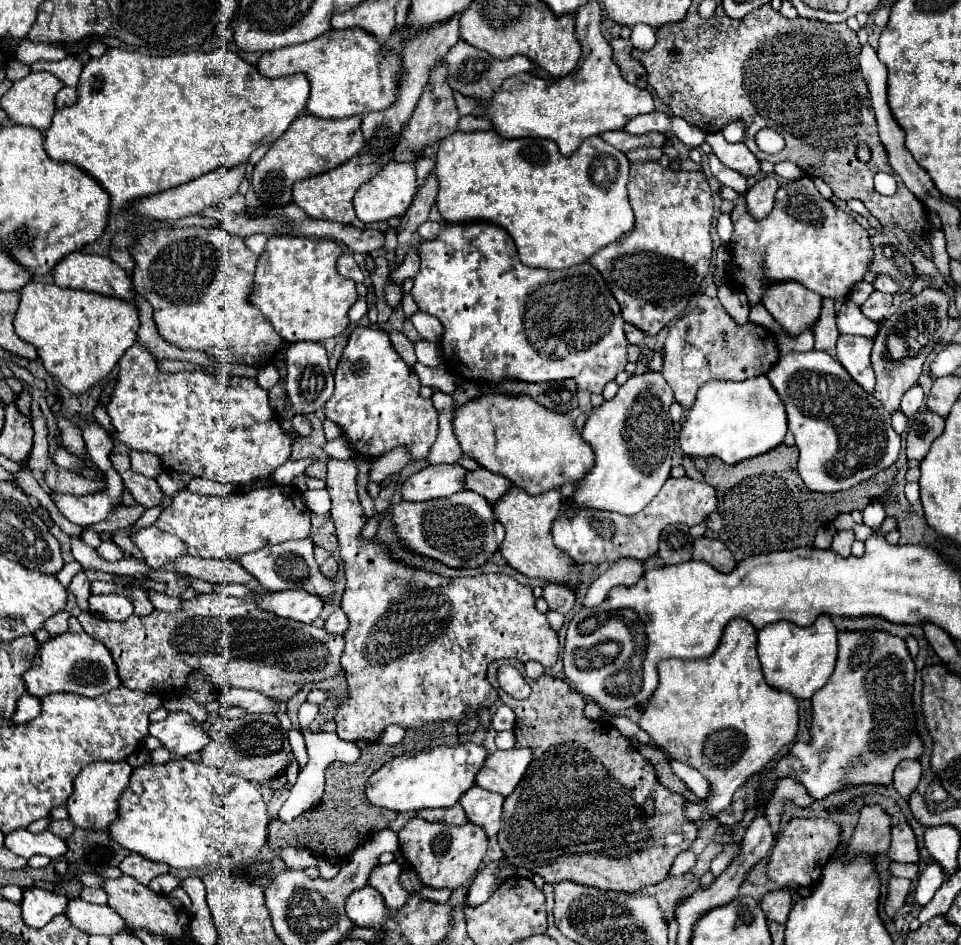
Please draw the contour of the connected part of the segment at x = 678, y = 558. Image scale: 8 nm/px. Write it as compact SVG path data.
M686 524L666 526L660 536L658 556L666 566L688 562L692 560L692 544L694 544L694 538L690 536Z

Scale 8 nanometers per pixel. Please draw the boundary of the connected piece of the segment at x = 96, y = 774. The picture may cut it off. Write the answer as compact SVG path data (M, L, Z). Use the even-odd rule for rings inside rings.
M98 762L88 764L74 780L74 792L68 798L66 810L68 820L76 828L96 828L96 830L108 830L110 824L116 822L118 816L118 798L128 788L132 768L128 762Z

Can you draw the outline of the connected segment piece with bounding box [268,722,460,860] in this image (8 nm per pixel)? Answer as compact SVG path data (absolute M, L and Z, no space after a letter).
M446 722L444 726L424 728L420 732L408 730L404 740L400 744L394 744L394 746L372 744L370 748L362 750L362 756L354 764L332 762L326 768L326 788L324 788L324 796L322 796L318 806L302 812L292 822L282 822L280 818L274 818L270 822L270 836L268 836L270 850L276 856L280 856L282 848L294 846L294 848L310 850L316 856L346 860L360 844L370 840L376 832L388 828L390 822L394 822L396 816L398 816L398 812L392 812L388 808L376 808L374 804L368 804L368 800L364 796L364 784L368 782L368 778L392 758L404 756L408 752L418 752L418 750L424 750L424 748L440 746L440 744L454 746L458 742L460 742L458 726L454 722Z

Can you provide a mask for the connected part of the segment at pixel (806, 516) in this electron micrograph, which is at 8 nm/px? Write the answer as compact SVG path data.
M780 444L764 456L744 460L744 464L724 464L716 458L706 458L708 468L704 478L716 488L718 512L724 522L724 530L734 546L738 546L746 556L768 554L774 550L792 550L792 548L810 548L814 544L814 534L820 526L830 524L838 514L850 512L854 508L862 510L872 500L878 500L890 486L896 476L896 468L890 466L880 470L874 478L836 494L812 492L800 480L796 470L798 448Z

